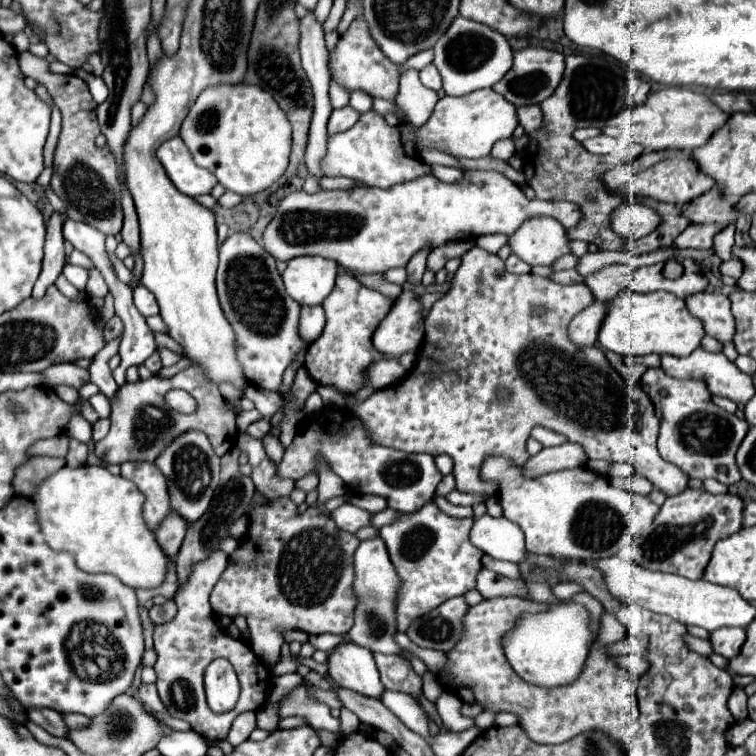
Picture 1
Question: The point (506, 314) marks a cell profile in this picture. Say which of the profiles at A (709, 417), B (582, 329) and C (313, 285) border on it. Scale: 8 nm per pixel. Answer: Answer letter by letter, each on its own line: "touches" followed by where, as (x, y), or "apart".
A: touches (658, 434)
B: touches (569, 325)
C: apart

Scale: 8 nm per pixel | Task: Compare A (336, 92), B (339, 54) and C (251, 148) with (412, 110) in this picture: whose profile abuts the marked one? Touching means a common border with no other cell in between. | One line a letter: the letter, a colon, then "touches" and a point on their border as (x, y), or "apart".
A: apart
B: touches (399, 86)
C: apart

